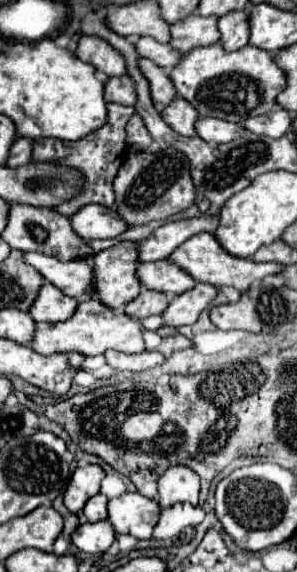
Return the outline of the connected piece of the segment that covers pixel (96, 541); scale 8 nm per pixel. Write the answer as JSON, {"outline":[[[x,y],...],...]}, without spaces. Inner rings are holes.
{"outline":[[[110,521],[84,523],[72,533],[72,543],[88,555],[102,555],[114,541],[116,531],[114,527],[110,527]]]}

